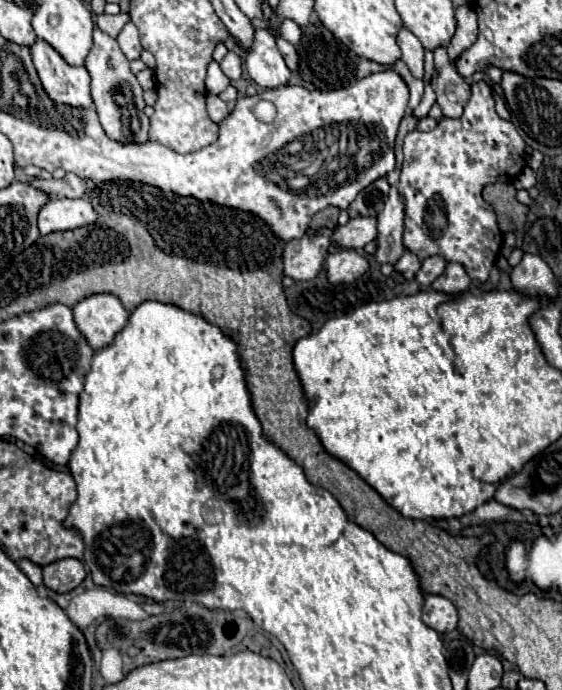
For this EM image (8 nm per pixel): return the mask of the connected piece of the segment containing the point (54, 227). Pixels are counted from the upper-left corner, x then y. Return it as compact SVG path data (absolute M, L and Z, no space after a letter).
M87 197L81 199L53 199L39 211L39 231L41 235L49 235L55 231L67 231L91 225L99 219Z

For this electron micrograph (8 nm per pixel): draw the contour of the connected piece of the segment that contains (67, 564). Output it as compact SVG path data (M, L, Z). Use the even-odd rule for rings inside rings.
M59 559L43 567L43 581L57 593L73 591L85 579L85 567L79 559Z

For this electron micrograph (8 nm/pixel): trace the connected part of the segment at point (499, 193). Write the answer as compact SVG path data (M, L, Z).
M493 183L483 187L483 199L495 209L499 229L503 233L515 231L521 235L527 217L527 207L515 199L515 193L515 187L509 183Z

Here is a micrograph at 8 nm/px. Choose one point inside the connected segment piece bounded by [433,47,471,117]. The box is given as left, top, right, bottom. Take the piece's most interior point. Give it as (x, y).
(453, 92)

